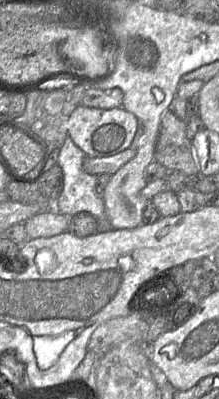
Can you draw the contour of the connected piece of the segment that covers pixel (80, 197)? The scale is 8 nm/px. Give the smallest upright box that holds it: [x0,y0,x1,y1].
[52,135,112,233]

